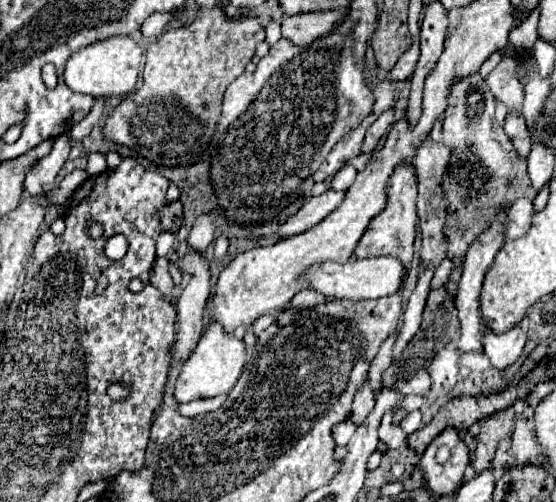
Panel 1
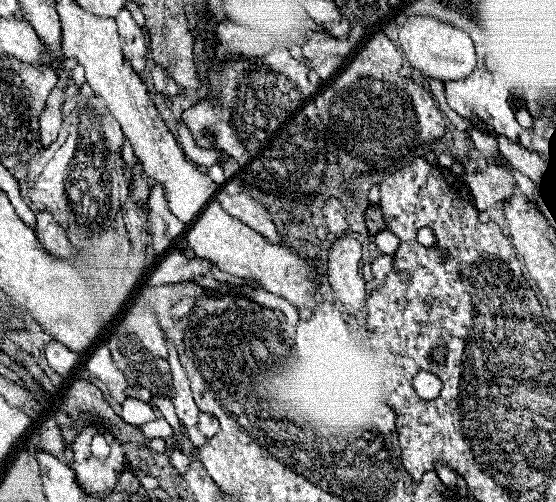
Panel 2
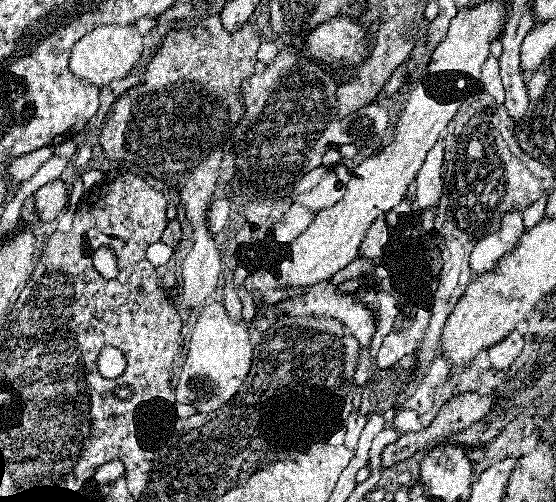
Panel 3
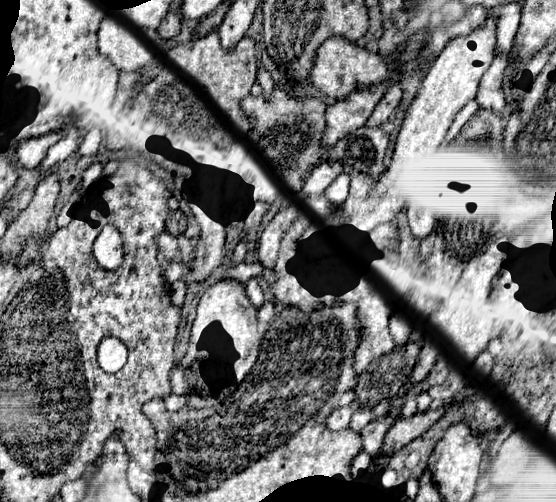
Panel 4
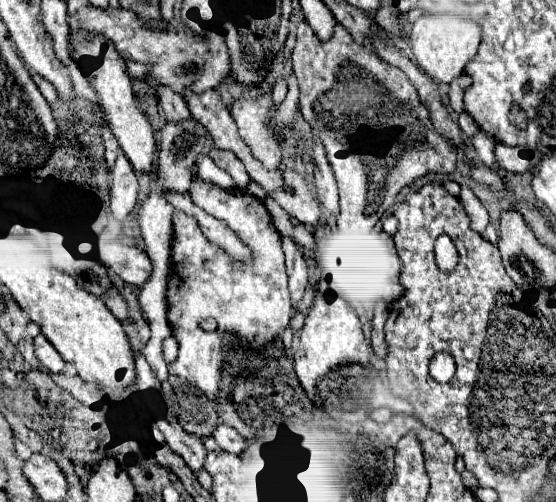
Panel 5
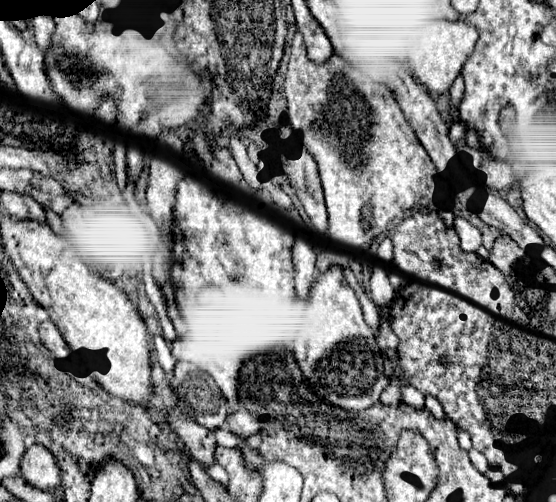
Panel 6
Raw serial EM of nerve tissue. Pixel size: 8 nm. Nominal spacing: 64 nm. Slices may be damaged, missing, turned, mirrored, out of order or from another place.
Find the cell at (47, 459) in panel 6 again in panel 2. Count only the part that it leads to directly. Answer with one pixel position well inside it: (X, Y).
(64, 495)

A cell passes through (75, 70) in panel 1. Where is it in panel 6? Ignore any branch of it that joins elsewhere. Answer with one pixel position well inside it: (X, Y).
(438, 51)

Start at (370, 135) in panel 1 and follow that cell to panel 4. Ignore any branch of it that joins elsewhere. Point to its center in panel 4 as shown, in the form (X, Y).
(325, 173)

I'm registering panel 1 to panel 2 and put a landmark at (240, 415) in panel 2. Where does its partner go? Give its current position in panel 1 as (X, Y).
(307, 422)

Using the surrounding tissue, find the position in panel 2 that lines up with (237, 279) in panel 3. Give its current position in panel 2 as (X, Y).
(306, 269)

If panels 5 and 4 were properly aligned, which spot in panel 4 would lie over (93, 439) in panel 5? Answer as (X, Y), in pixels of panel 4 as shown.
(476, 414)

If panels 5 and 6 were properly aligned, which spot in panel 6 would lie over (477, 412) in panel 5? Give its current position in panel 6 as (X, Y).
(482, 398)

